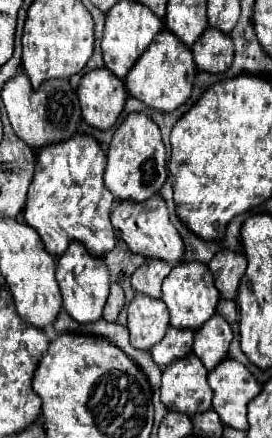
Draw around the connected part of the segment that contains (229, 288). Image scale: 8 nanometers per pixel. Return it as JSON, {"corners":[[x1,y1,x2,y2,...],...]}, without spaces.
{"corners":[[222,249,208,263,208,269,214,275,214,283,218,285,220,295,224,299,236,299,238,283,246,271,246,257,242,253]]}

